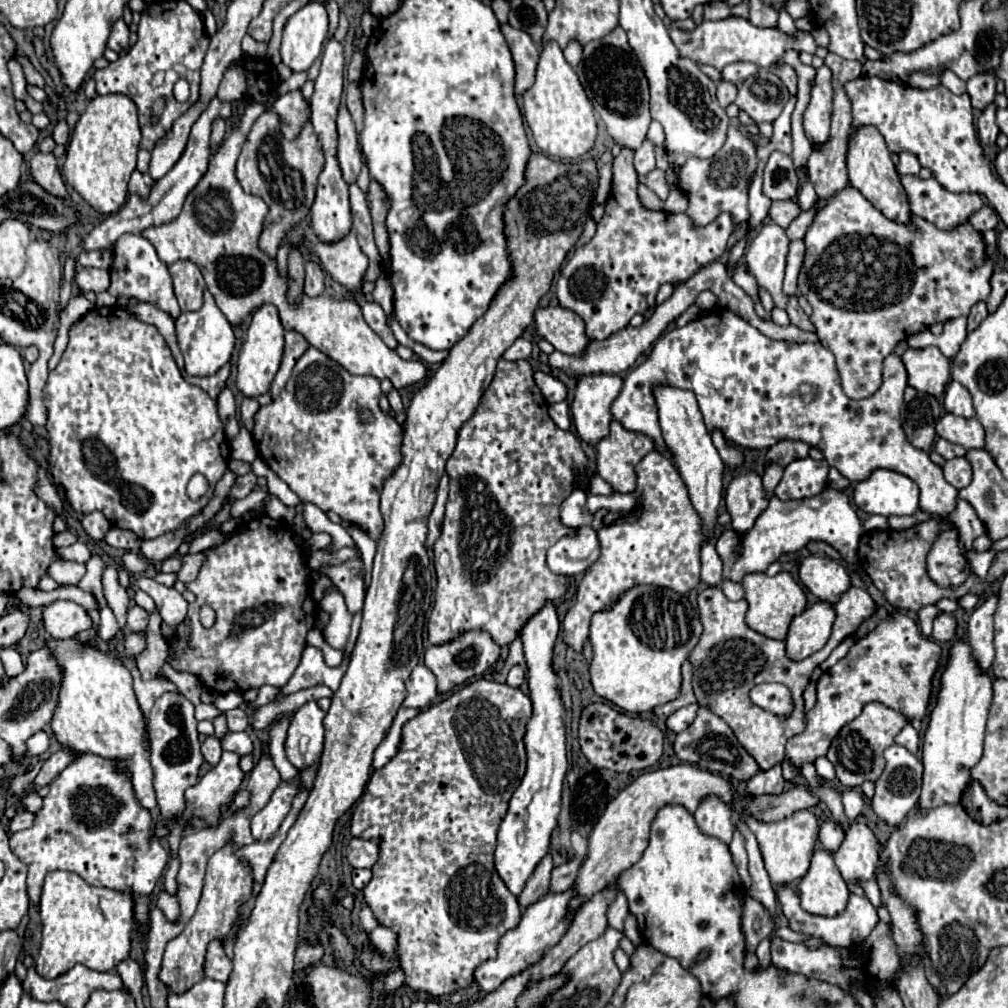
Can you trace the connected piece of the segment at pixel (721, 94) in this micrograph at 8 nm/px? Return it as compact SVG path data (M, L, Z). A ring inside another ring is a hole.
M722 80L722 82L718 82L718 90L716 90L716 96L718 96L718 102L720 102L720 106L722 108L726 108L728 104L732 104L734 100L736 100L736 86L732 84L732 82L726 82L726 80Z

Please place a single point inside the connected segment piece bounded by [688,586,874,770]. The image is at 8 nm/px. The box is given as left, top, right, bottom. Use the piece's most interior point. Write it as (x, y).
(730, 658)

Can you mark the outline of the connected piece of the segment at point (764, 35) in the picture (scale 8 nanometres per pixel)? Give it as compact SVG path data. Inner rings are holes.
M730 16L724 20L716 20L716 22L704 20L704 22L700 22L700 26L696 30L690 30L690 32L670 30L670 36L680 50L680 56L686 56L686 58L694 60L696 64L700 64L700 62L710 64L716 70L722 70L724 66L728 66L732 62L754 62L758 66L768 68L770 64L782 60L786 50L796 50L796 52L804 50L810 54L814 54L814 50L816 50L816 42L810 32L798 30L794 34L786 34L778 26L760 28L740 16ZM744 54L750 54L750 56L744 56Z

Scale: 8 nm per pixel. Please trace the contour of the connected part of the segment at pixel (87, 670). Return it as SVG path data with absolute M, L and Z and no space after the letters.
M74 638L48 640L54 656L60 660L64 678L60 686L58 708L50 722L56 740L74 750L74 754L96 754L116 762L118 772L130 772L130 784L138 804L151 810L157 806L154 794L154 772L150 766L150 748L146 740L146 718L138 706L132 674L118 660L94 650L80 646Z

